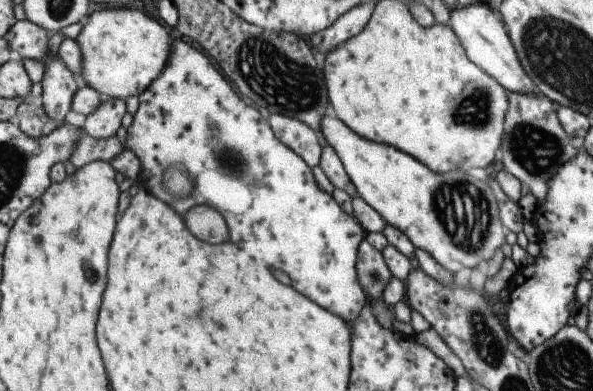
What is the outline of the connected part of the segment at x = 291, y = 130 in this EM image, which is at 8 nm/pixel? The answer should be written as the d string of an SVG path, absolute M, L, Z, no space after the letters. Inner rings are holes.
M276 113L265 114L265 118L276 136L290 151L300 156L300 159L312 169L318 166L322 143L311 127L302 121Z

